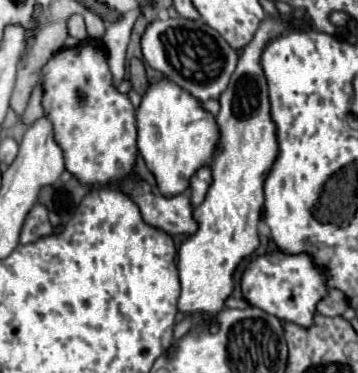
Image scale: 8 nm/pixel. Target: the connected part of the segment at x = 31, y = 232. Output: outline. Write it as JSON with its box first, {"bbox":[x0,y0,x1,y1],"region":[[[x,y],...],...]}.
{"bbox":[21,205,53,243],"region":[[[35,205],[31,213],[27,215],[23,229],[21,229],[21,243],[33,243],[45,235],[51,235],[53,227],[49,223],[49,217],[45,213],[43,205]]]}

